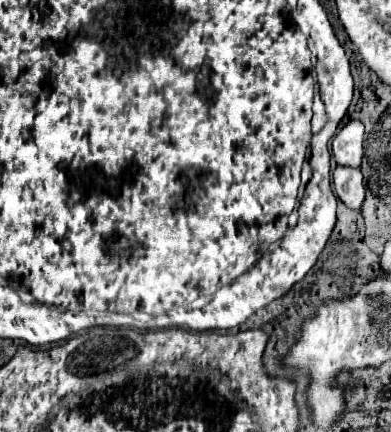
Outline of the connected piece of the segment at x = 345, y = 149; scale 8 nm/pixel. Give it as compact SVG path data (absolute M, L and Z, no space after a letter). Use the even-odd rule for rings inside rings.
M350 120L332 140L332 154L336 164L360 168L364 156L362 144L364 144L364 126L362 122Z

